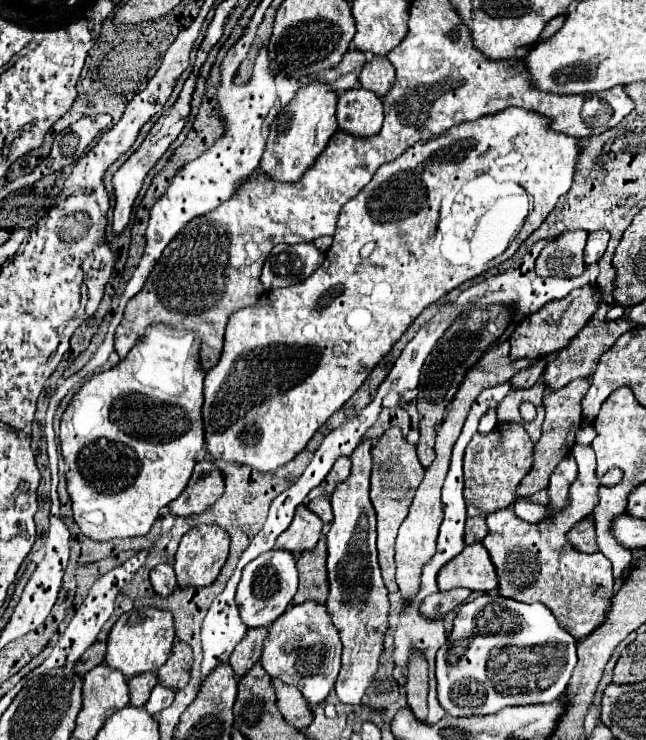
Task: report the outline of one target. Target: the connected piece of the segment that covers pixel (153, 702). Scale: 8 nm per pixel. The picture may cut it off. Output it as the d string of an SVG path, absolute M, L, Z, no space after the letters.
M155 685L155 689L151 691L151 697L149 697L147 705L145 705L147 713L155 715L155 713L163 711L165 707L169 707L173 703L173 695L175 695L173 689L167 689L163 685Z

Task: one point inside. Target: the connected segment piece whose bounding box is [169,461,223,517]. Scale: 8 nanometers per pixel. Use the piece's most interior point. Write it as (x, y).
(204, 488)

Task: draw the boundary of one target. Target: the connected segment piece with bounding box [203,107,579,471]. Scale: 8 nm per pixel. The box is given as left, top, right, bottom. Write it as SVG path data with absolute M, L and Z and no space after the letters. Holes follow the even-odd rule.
M509 107L495 115L455 125L427 141L417 141L399 159L377 169L365 189L343 205L333 245L325 253L321 267L303 283L267 291L255 305L229 317L221 359L207 371L203 383L205 443L211 459L247 465L255 471L273 471L301 453L315 431L361 387L411 321L439 297L475 277L475 271L451 267L451 263L485 265L501 255L523 227L529 211L527 191L535 191L535 207L543 207L543 183L555 183L559 197L569 191L577 153L575 137L551 131L549 121L539 113ZM521 161L527 161L527 171L535 167L527 191L513 179ZM483 163L490 167L487 172ZM435 219L439 221L433 235Z

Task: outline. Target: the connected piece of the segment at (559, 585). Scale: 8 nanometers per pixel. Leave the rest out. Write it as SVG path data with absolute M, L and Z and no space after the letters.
M577 443L573 447L573 457L579 465L579 477L571 485L571 503L567 511L555 515L555 519L547 519L545 523L535 525L519 519L511 507L495 511L487 515L489 533L483 539L483 545L487 547L497 569L499 591L503 597L525 603L539 601L547 605L557 621L575 639L583 639L605 621L605 613L611 607L611 599L615 595L615 579L611 563L607 563L605 555L601 552L587 554L575 551L565 539L567 531L593 511L599 487L599 479L595 477L595 451Z

